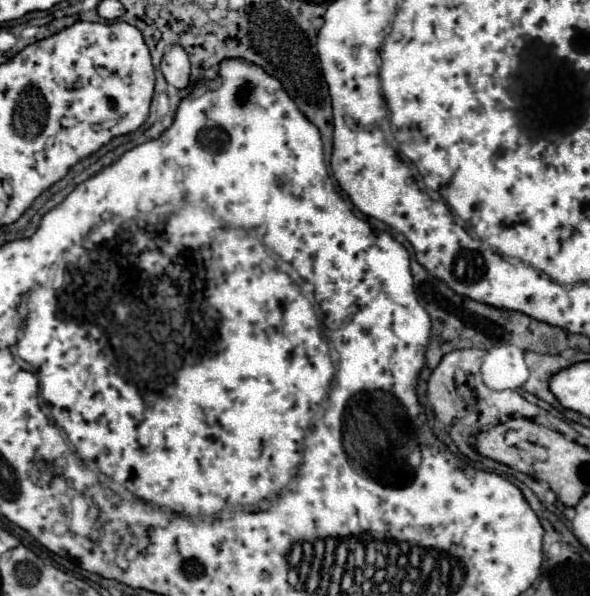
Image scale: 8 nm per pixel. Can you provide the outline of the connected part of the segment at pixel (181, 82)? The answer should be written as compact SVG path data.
M171 45L171 49L163 55L161 71L169 85L175 85L177 89L187 87L189 83L189 57L187 51L181 45Z

